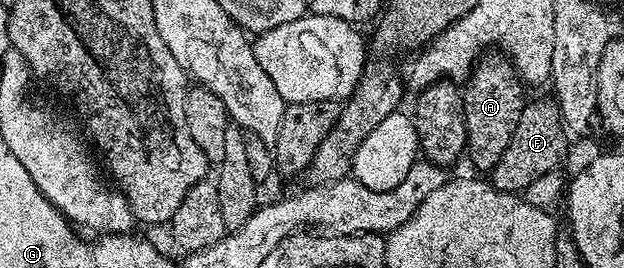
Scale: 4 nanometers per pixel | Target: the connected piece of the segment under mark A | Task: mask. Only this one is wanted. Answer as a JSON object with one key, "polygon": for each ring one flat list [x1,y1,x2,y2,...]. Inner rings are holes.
{"polygon":[[484,53,477,58,462,87,464,101,464,124,466,125,466,159,469,159,480,173,490,173,506,151,514,125,524,112,525,86,518,78,515,68,507,58,496,53],[500,58,500,59,499,59]]}

